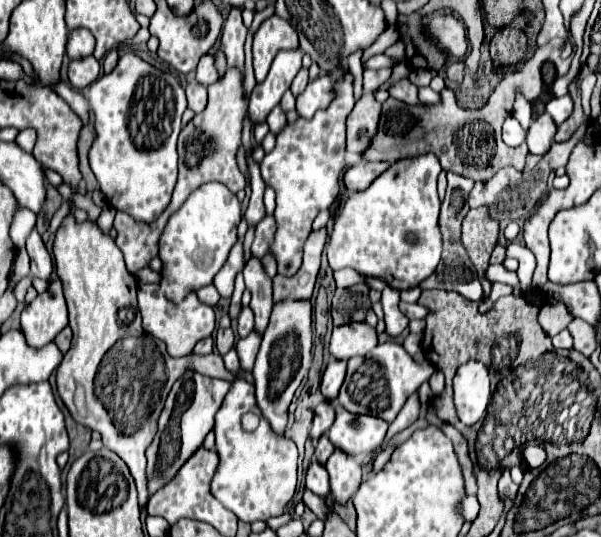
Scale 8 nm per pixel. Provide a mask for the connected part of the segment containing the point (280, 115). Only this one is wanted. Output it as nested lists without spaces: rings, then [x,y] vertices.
[[[279,105],[271,109],[271,113],[267,115],[267,123],[269,123],[269,129],[271,129],[275,135],[277,135],[277,133],[281,131],[281,127],[287,123],[285,113],[283,113],[283,109],[281,109]]]

